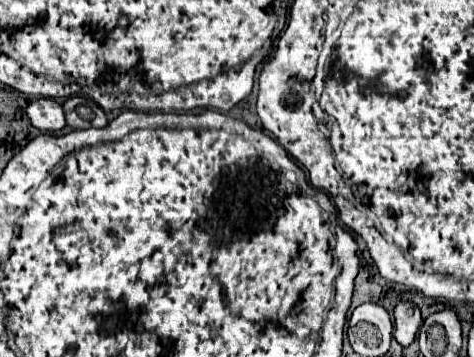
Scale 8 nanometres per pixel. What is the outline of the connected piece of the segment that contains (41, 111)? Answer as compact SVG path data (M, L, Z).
M41 98L35 100L27 106L27 116L31 126L35 126L37 130L43 132L57 132L65 128L65 114L59 102L49 100L49 98Z

